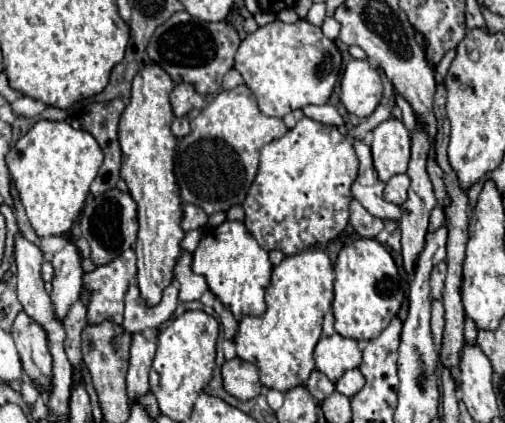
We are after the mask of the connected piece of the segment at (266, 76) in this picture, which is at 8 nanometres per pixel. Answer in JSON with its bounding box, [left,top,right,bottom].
[234,19,342,117]

